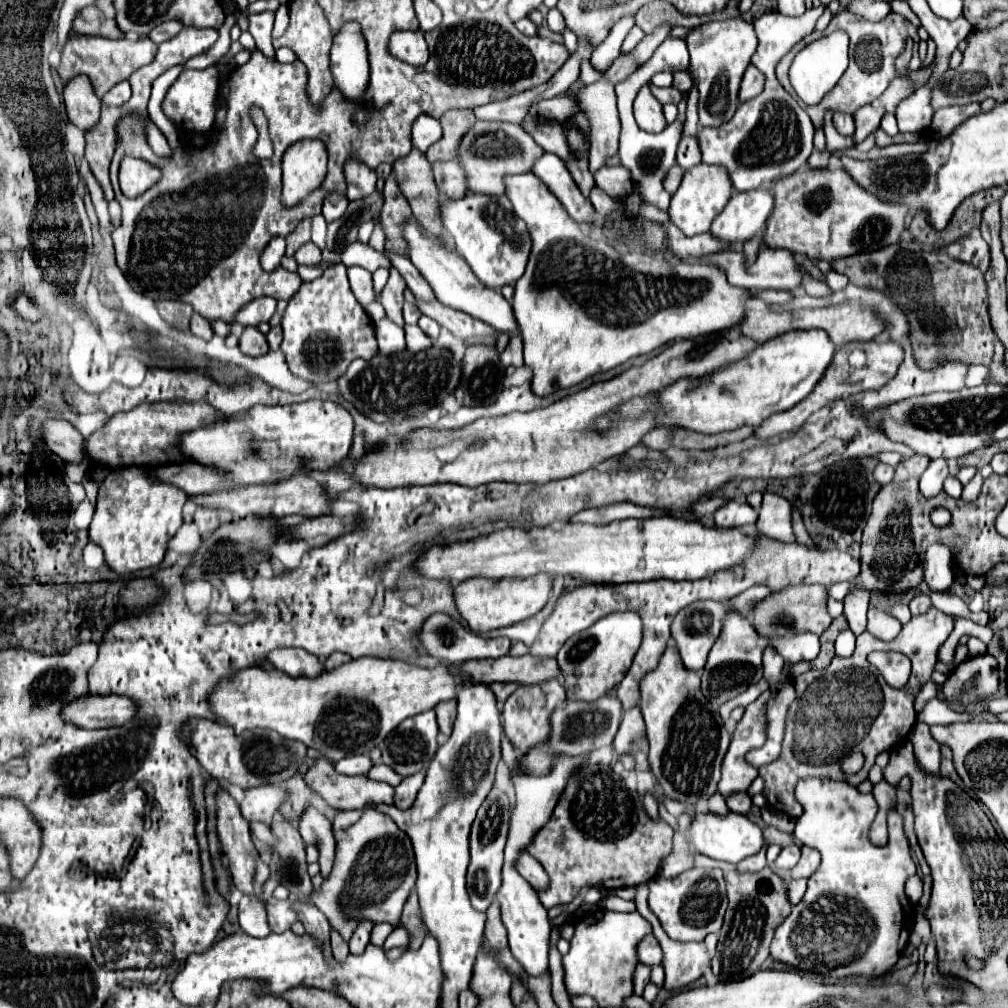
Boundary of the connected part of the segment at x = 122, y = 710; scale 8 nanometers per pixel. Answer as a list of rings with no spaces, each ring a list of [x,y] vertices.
[[[84,695],[64,707],[64,721],[82,729],[120,727],[136,715],[136,703],[118,695]]]

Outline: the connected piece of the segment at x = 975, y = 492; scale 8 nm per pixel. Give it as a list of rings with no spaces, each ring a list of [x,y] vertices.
[[[978,473],[970,483],[964,485],[962,499],[964,499],[964,501],[976,501],[978,495],[980,495],[980,487],[982,487],[982,477],[980,477],[980,473]]]

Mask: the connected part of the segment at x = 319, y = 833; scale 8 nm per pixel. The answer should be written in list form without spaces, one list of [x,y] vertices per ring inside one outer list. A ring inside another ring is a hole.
[[[308,807],[298,821],[298,827],[300,827],[300,835],[302,835],[304,843],[318,847],[320,873],[326,879],[330,875],[330,871],[334,867],[334,859],[336,859],[336,839],[332,833],[330,819],[324,817],[320,811],[316,811],[314,807]]]

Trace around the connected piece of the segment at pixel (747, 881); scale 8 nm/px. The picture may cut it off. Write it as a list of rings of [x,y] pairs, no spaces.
[[[694,853],[694,865],[712,865],[724,871],[726,891],[728,891],[728,911],[724,915],[724,925],[718,935],[718,951],[712,959],[712,971],[720,981],[744,979],[760,969],[768,959],[768,947],[774,937],[774,929],[790,915],[792,903],[788,901],[788,887],[782,877],[778,877],[770,867],[764,867],[756,873],[738,873],[736,865],[708,859],[700,853]]]

